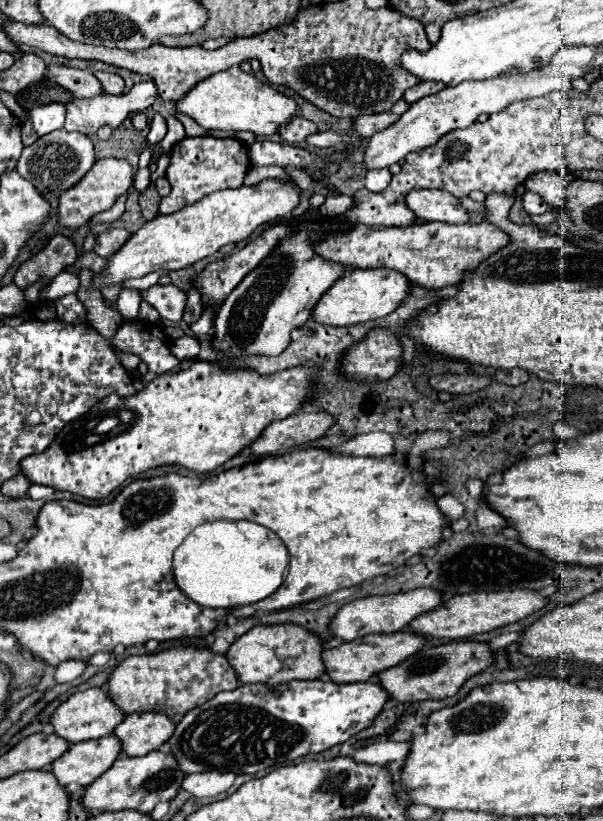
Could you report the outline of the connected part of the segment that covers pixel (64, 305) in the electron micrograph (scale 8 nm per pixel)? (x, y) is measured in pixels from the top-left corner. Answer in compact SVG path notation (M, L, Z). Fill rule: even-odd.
M66 295L62 299L56 301L56 315L60 321L66 321L66 323L86 323L86 307L78 301L76 295Z

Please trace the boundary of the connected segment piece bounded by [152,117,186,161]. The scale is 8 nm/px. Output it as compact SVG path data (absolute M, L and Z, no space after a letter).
M166 117L166 121L168 121L168 133L166 133L166 137L160 141L157 151L152 155L152 161L158 161L163 153L170 151L180 139L186 137L184 125L182 125L176 117Z

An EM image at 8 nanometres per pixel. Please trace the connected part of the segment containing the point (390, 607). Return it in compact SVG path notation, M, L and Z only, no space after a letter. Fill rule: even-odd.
M422 587L422 589L412 589L406 593L396 593L396 595L372 595L372 597L364 597L364 599L354 599L350 603L346 603L336 617L332 619L332 631L336 637L342 637L344 641L354 641L360 637L366 637L370 633L396 633L396 631L404 631L410 627L410 623L422 615L424 611L432 611L442 603L442 595L440 591L432 589L432 587Z

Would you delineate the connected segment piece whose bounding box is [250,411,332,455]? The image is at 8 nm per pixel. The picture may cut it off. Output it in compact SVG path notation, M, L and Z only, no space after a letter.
M300 411L286 417L284 421L266 427L262 437L256 443L252 443L250 451L254 455L276 455L280 451L324 437L330 427L332 427L332 415L328 415L326 411L320 413Z

